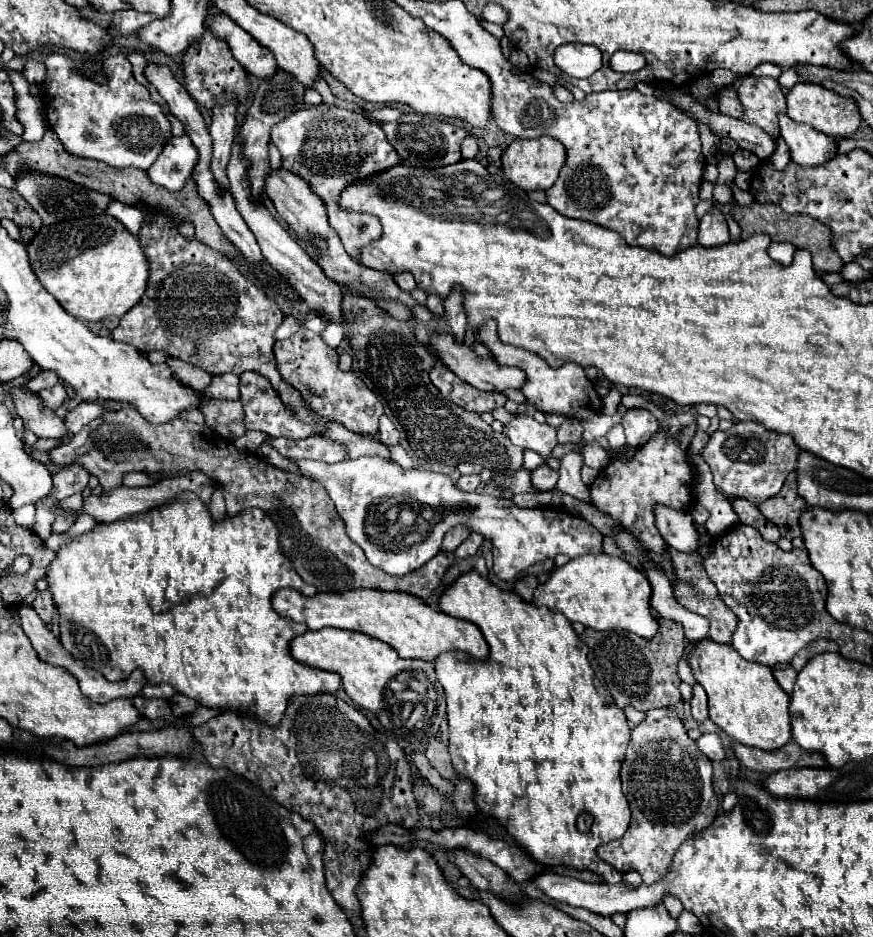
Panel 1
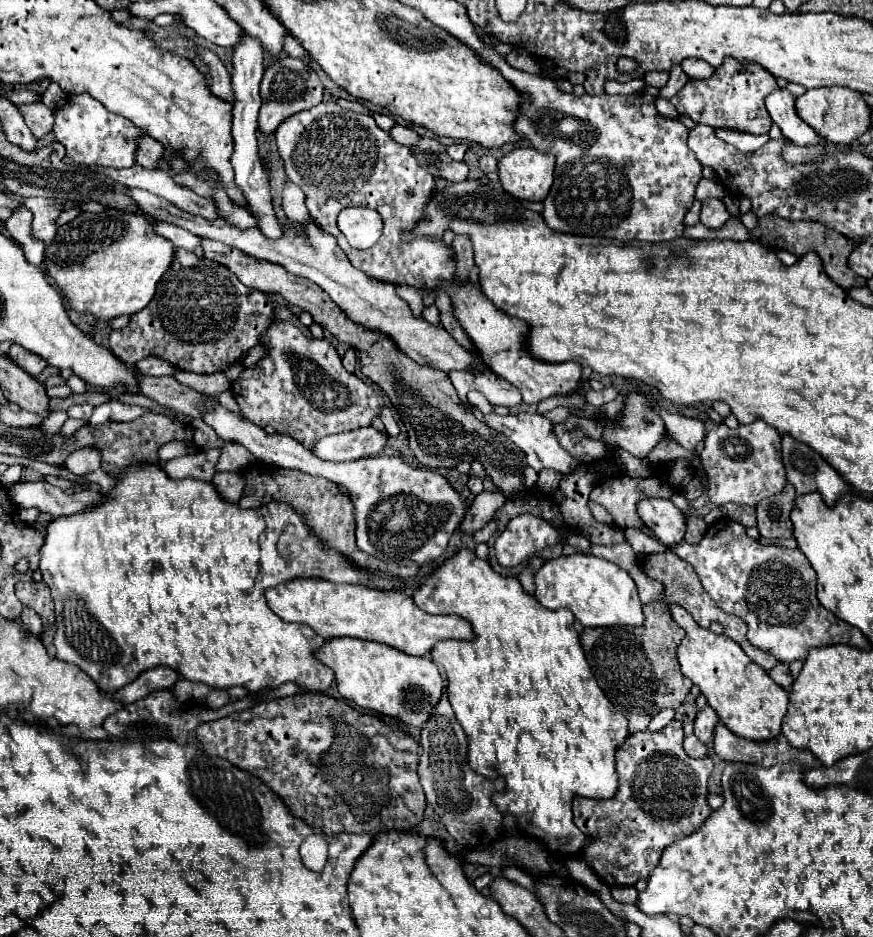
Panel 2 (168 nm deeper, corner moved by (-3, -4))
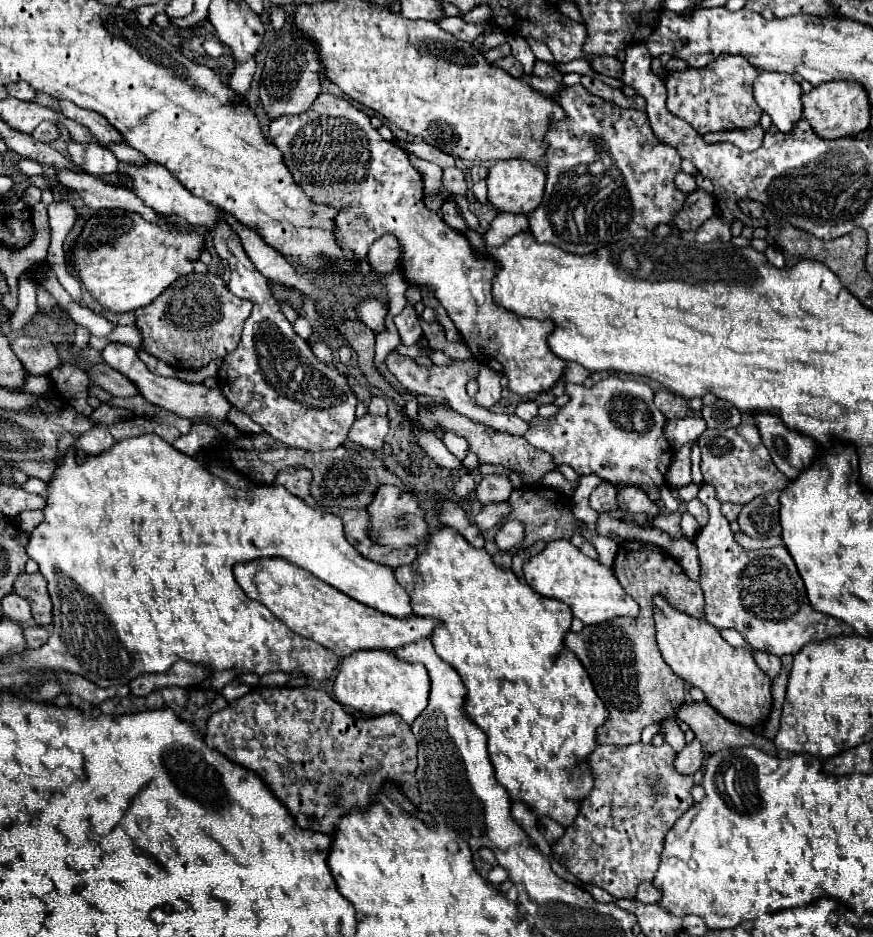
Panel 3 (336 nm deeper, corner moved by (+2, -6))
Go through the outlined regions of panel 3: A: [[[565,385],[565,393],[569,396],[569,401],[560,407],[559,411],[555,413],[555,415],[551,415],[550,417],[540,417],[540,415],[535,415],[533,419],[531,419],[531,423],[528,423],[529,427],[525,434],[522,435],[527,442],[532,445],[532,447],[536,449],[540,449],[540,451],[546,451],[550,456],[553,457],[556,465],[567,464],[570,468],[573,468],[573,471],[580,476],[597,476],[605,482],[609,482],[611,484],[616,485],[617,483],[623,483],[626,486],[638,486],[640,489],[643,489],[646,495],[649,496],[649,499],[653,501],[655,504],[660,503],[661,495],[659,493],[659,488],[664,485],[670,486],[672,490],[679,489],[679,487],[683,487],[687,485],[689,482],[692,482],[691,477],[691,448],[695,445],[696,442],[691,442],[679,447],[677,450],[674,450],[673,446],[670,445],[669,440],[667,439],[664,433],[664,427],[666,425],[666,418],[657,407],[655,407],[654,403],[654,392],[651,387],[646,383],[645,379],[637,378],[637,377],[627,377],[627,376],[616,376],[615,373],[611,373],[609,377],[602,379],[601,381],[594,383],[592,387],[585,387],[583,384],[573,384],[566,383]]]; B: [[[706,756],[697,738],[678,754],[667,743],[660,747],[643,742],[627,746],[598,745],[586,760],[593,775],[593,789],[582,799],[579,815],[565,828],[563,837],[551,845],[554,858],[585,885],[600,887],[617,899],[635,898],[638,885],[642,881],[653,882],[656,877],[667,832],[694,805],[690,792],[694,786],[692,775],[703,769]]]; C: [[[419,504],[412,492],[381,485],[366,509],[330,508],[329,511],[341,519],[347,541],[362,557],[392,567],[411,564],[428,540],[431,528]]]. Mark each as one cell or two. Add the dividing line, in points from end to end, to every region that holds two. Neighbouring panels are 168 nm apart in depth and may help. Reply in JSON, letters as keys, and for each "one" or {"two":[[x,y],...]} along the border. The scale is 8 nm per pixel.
{"A":{"two":[[675,450],[665,473],[667,484]]},"B":{"two":[[677,754],[673,762],[674,768],[678,772],[691,776]]},"C":{"two":[[366,509],[369,515],[368,535],[375,542],[390,548],[415,546],[419,549]]}}

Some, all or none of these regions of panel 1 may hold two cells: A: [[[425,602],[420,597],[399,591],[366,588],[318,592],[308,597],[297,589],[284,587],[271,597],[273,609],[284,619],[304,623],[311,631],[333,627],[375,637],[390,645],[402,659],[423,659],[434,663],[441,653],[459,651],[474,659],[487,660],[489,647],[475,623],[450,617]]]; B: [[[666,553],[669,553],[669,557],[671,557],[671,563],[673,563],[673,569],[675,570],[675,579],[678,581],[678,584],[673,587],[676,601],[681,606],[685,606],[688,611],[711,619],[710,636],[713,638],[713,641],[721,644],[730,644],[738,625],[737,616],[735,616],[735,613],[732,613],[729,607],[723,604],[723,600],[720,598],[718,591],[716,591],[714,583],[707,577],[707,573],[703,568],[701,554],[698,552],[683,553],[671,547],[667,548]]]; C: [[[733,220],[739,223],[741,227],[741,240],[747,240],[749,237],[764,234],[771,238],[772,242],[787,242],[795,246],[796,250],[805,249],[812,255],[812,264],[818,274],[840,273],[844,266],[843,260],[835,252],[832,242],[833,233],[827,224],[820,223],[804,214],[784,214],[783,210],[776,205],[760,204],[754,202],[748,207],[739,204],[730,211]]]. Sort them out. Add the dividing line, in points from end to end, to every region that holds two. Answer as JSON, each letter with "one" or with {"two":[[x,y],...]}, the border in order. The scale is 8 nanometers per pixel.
{"A":"one","B":"one","C":"one"}

